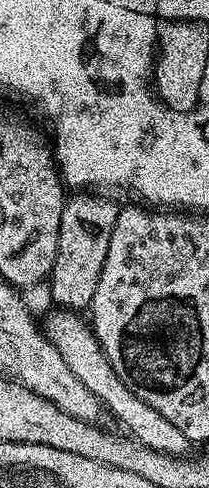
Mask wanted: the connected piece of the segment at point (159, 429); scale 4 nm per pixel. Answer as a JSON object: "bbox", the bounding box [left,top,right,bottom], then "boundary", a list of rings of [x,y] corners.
{"bbox":[45,308,189,456],"boundary":[[[58,308],[52,309],[52,314],[47,318],[45,333],[51,341],[53,348],[61,354],[61,360],[69,364],[69,372],[97,396],[97,400],[103,403],[106,413],[112,414],[130,437],[137,439],[141,444],[153,448],[157,452],[165,452],[176,456],[188,453],[189,443],[183,433],[180,432],[169,420],[153,408],[149,408],[143,400],[132,392],[121,378],[113,372],[113,366],[105,356],[101,344],[97,340],[94,330],[91,329],[88,319],[75,312],[64,312]]]}

